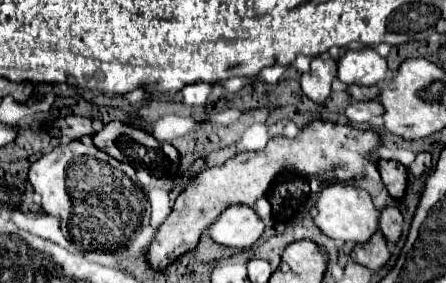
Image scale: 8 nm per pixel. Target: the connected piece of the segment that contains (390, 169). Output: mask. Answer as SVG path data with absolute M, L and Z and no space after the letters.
M377 160L377 170L383 178L387 192L393 198L401 198L407 186L407 168L395 160Z

